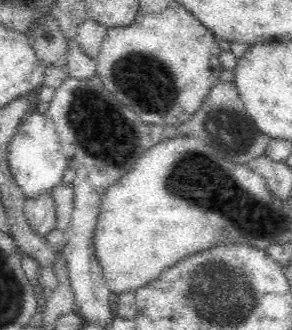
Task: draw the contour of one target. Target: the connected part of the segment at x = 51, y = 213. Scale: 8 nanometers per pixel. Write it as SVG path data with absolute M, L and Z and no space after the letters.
M50 192L27 198L24 205L24 216L30 228L41 237L46 237L56 229L57 206Z

